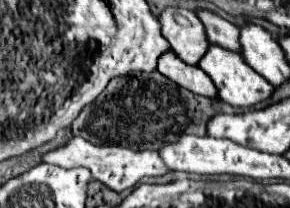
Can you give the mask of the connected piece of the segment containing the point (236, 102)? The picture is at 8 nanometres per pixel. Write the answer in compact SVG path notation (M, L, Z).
M210 45L208 53L202 57L202 61L198 63L200 69L204 73L210 75L210 79L214 81L216 89L218 89L218 97L232 105L232 107L254 107L266 99L272 97L272 91L274 91L274 85L270 85L262 75L258 75L244 59L242 55L236 55L228 49L222 49L218 45Z

